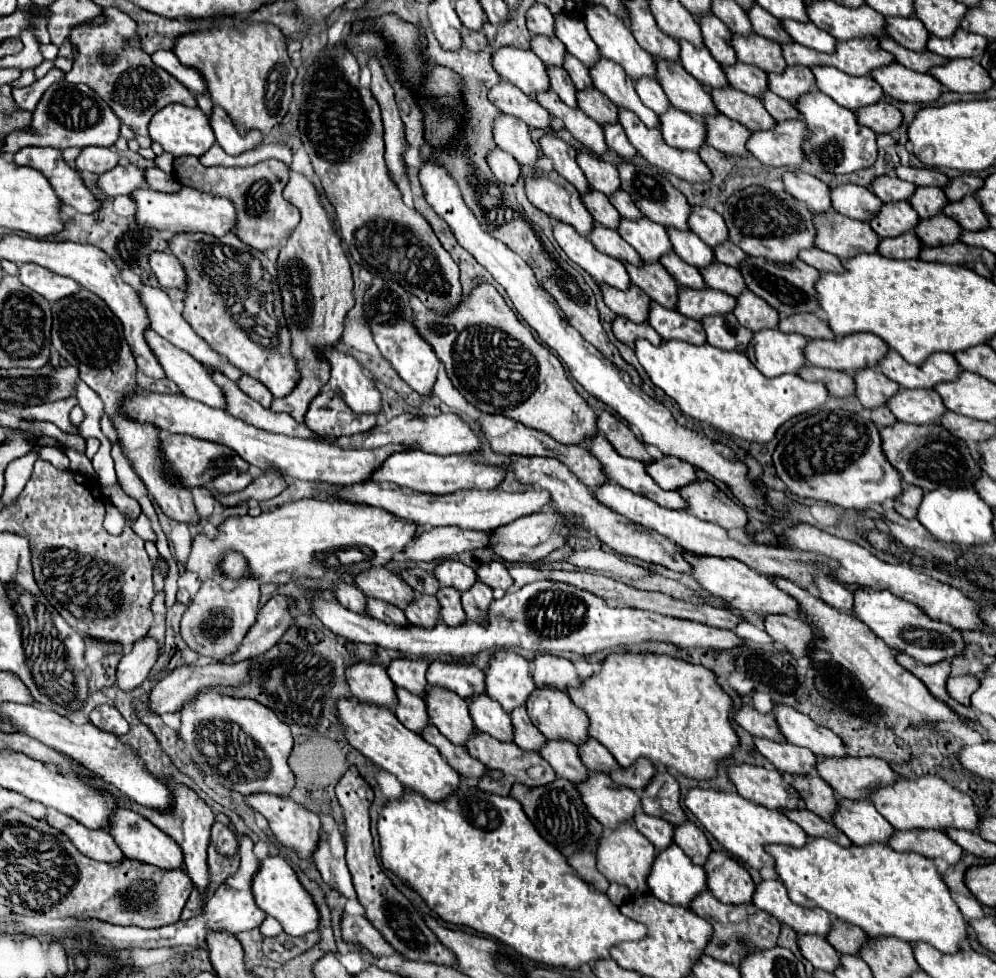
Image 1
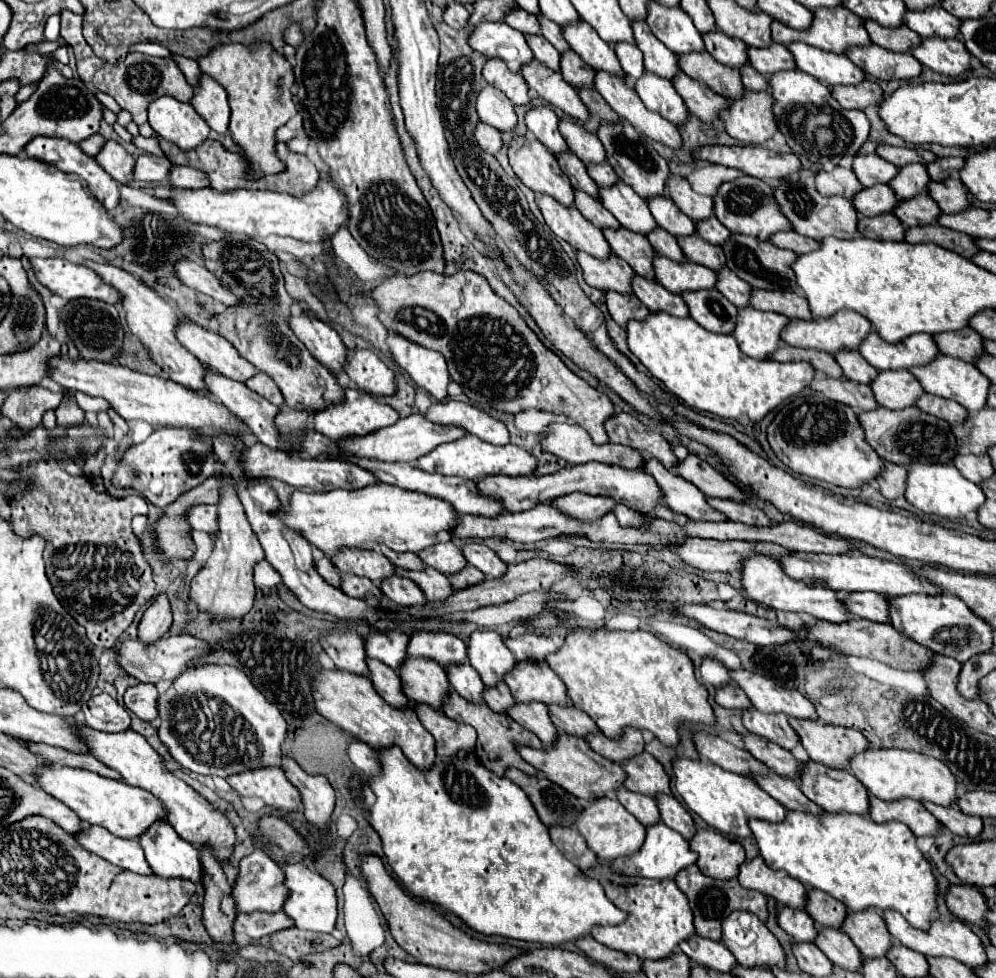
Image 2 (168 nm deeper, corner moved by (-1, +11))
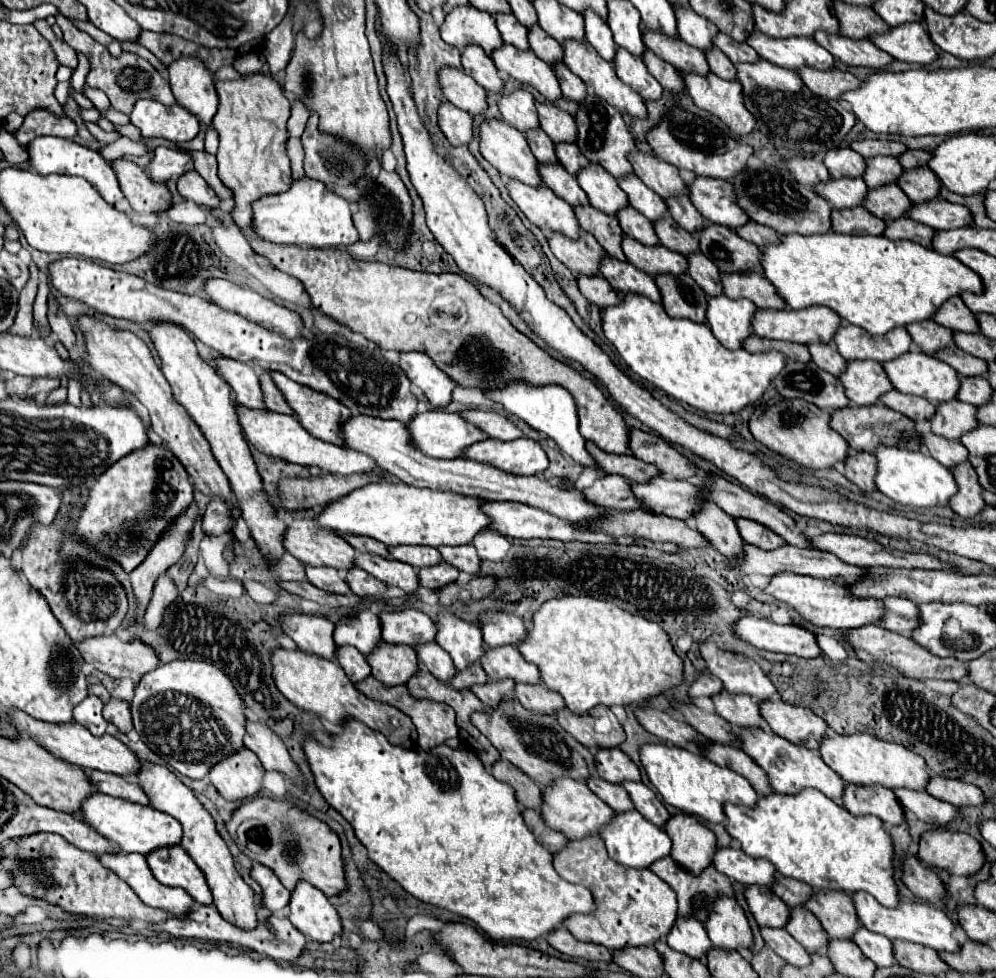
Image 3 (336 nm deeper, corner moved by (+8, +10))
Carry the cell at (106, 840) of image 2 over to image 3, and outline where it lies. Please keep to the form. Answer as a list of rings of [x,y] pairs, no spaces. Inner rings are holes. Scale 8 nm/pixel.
[[[116,852],[116,854],[102,854],[98,858],[102,866],[116,872],[124,882],[132,886],[132,890],[140,896],[140,900],[148,906],[162,908],[174,916],[184,916],[188,906],[192,904],[192,898],[180,890],[162,886],[150,872],[146,858],[142,854],[128,854],[128,852]]]

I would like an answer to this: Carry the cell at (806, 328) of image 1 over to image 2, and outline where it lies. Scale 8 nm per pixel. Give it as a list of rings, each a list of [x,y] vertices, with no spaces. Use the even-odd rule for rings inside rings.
[[[753,289],[751,291],[751,307],[761,311],[781,313],[789,319],[811,319],[811,311],[807,299],[793,291],[771,291],[771,289]]]

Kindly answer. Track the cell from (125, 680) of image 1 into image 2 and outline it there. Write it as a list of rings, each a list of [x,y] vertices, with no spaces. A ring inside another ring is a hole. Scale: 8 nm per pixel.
[[[159,593],[149,609],[143,613],[143,619],[139,623],[139,639],[145,643],[153,643],[169,631],[171,623],[173,619],[167,593]]]

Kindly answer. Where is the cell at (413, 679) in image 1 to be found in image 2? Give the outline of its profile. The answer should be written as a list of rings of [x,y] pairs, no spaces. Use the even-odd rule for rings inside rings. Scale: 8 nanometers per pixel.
[[[391,629],[383,633],[369,633],[363,641],[369,657],[383,661],[391,669],[399,669],[399,665],[407,657],[407,639],[409,637],[403,631]]]

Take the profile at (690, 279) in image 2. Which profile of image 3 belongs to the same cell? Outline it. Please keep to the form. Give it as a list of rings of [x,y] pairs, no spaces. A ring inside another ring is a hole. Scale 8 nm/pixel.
[[[624,238],[622,250],[632,266],[638,270],[650,274],[650,276],[660,276],[660,274],[686,274],[688,272],[688,262],[682,254],[666,250],[664,246],[644,246],[632,238]]]

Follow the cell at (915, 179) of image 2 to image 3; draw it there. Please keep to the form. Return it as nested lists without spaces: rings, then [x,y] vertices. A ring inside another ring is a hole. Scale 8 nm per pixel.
[[[886,156],[886,158],[874,158],[868,160],[868,168],[864,174],[864,182],[870,188],[882,188],[886,184],[896,184],[898,178],[902,176],[904,168],[898,158]]]

